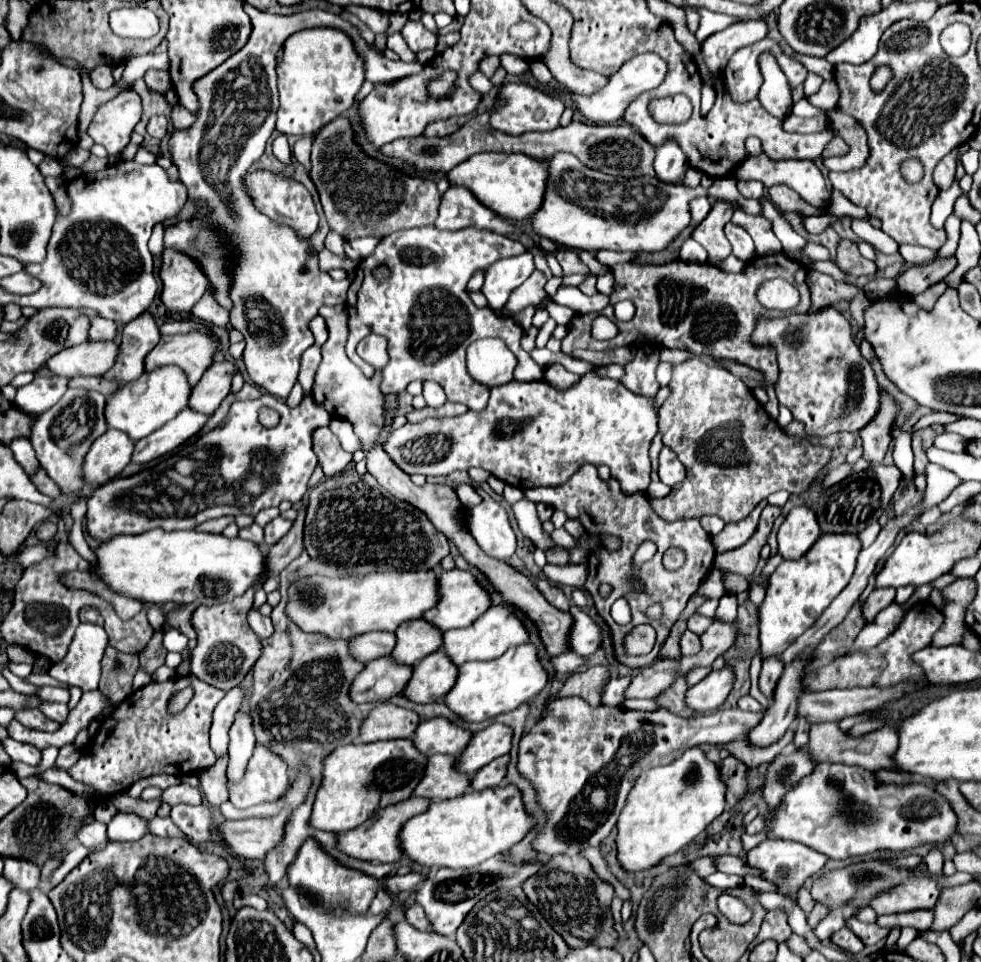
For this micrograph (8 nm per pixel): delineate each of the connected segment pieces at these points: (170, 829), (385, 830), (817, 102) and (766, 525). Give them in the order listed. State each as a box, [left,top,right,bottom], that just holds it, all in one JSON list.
[[149,818,187,840],[339,796,431,862],[809,82,839,108],[715,506,781,578]]

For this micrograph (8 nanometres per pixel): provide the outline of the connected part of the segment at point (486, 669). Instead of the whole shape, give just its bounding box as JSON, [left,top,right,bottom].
[445,644,547,722]

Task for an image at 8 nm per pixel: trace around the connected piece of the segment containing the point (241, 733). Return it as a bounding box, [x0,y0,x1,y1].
[227,712,255,780]

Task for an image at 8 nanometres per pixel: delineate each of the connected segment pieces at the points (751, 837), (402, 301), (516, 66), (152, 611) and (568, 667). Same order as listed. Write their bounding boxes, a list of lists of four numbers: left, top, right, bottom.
[[743,828,767,850],[349,226,543,410],[501,56,529,76],[147,604,165,630],[551,652,585,674]]

